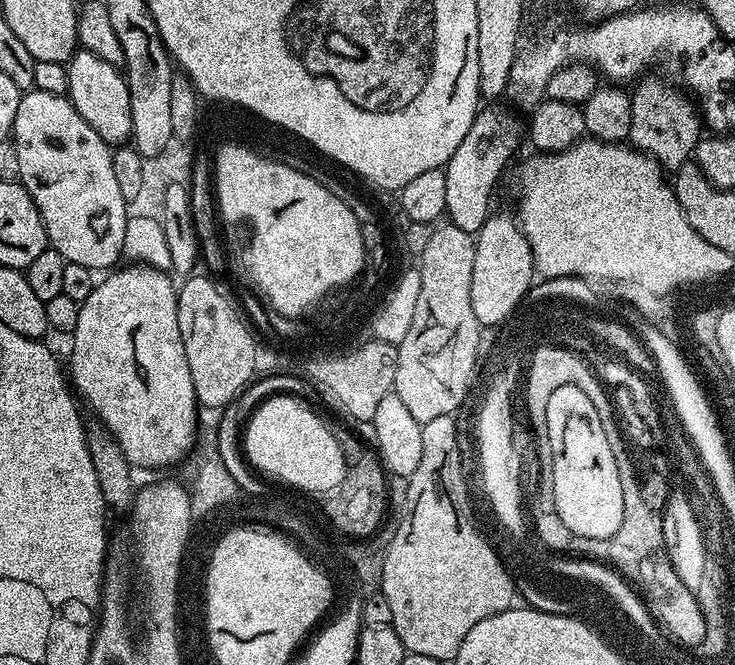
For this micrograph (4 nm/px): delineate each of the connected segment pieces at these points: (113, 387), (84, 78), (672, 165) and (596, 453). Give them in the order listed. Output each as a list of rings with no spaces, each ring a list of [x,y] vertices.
[[[143,262],[128,267],[132,268],[109,271],[105,275],[109,276],[101,279],[90,298],[80,305],[78,326],[70,334],[70,384],[96,411],[95,419],[108,429],[133,469],[168,468],[191,450],[196,440],[198,409],[190,362],[186,362],[186,346],[182,346],[182,330],[178,330],[178,288],[175,283],[172,285],[173,277],[167,271]]]
[[[78,50],[68,61],[68,91],[74,110],[86,118],[92,132],[110,146],[123,145],[131,137],[130,90],[125,73],[110,62],[102,62],[98,54]]]
[[[645,75],[635,85],[637,88],[631,89],[632,113],[628,140],[636,151],[645,152],[657,160],[661,168],[675,170],[693,159],[696,144],[702,138],[702,117],[697,105],[691,99],[688,101],[679,87],[671,88],[667,79],[655,80],[652,76],[655,75]]]
[[[561,388],[552,396],[548,405],[547,425],[550,434],[551,449],[555,453],[554,492],[551,504],[558,510],[558,518],[574,534],[582,538],[610,538],[618,534],[618,526],[622,526],[624,517],[624,491],[618,478],[618,462],[614,450],[610,450],[610,442],[606,438],[606,430],[602,430],[602,422],[597,420],[596,412],[586,401],[585,396],[576,388]]]

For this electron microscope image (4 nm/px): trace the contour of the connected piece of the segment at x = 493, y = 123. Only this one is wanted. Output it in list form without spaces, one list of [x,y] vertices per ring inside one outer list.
[[[494,102],[477,111],[470,130],[444,167],[447,208],[445,215],[449,223],[472,235],[479,232],[485,224],[492,208],[490,200],[494,188],[514,150],[521,140],[523,142],[526,134],[523,119],[520,120],[511,107],[508,109],[499,104]]]

